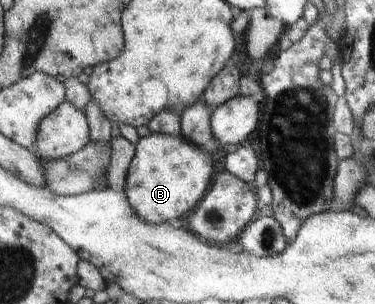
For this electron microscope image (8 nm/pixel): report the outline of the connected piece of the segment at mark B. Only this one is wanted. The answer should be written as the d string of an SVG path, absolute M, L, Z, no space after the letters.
M202 100L182 115L182 134L151 133L136 144L137 153L128 167L129 182L124 190L143 220L163 224L181 216L190 216L212 189L217 171L228 154L213 131L213 114L211 104Z

